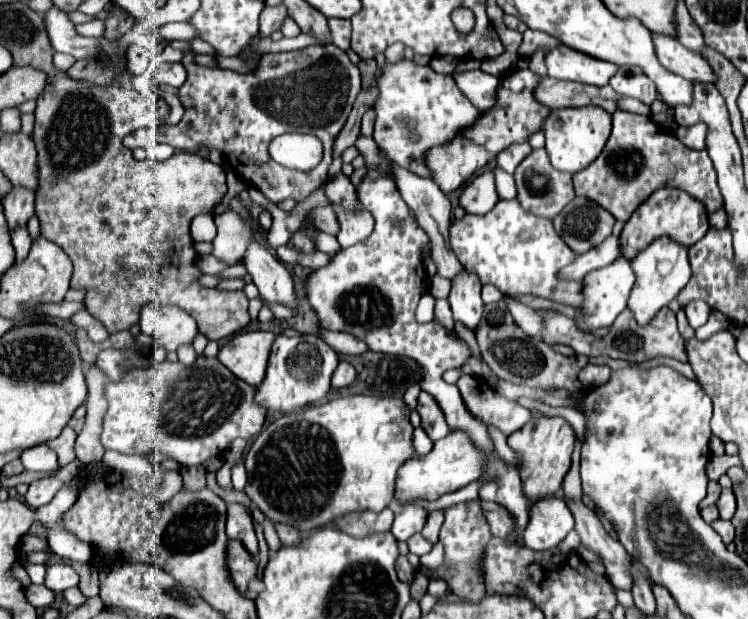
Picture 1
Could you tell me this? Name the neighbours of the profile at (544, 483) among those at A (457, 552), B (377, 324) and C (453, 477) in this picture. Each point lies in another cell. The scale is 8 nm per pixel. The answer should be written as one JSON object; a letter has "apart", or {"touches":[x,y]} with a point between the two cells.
{"A":"apart","B":{"touches":[521,486]},"C":"apart"}

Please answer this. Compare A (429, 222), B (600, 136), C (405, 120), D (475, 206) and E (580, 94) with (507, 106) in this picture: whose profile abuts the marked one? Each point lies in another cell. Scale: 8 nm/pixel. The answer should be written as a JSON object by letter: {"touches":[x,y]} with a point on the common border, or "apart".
{"A":{"touches":[438,186]},"B":{"touches":[544,118]},"C":{"touches":[444,142]},"D":{"touches":[472,176]},"E":{"touches":[536,100]}}

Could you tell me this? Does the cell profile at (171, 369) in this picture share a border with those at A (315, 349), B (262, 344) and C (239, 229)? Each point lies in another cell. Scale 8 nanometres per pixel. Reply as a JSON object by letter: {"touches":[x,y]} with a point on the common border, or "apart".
{"A":{"touches":[258,405]},"B":{"touches":[234,374]},"C":"apart"}

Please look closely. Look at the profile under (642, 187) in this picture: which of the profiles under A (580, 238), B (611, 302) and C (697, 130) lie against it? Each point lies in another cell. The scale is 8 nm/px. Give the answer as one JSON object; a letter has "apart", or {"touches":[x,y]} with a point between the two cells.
{"A":{"touches":[598,205]},"B":"apart","C":{"touches":[686,144]}}

